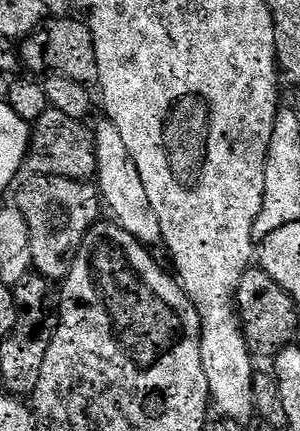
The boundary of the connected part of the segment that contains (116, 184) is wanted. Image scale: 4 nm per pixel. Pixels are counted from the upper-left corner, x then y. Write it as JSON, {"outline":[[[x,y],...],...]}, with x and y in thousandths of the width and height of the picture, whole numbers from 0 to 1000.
{"outline":[[[337,274],[323,297],[317,288],[307,309],[323,350],[317,427],[330,439],[330,452],[360,499],[400,529],[433,538],[467,566],[487,571],[533,568],[540,555],[530,534],[530,506],[503,478],[503,466],[490,459],[490,441],[477,432],[477,413],[463,413],[463,394],[450,394],[450,367],[437,367],[423,336],[413,334],[407,316],[397,313],[397,302],[383,302],[383,292],[360,274]]]}

